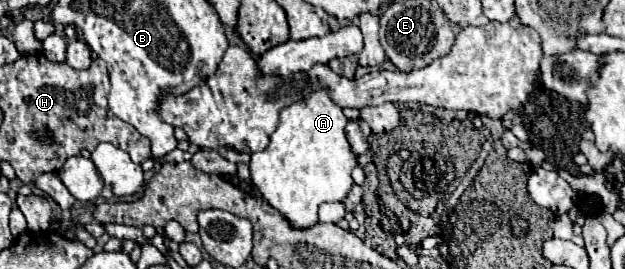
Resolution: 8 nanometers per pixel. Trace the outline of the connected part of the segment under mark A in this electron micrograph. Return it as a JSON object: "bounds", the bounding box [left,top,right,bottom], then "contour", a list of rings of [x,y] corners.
{"bounds":[250,90,356,228],"contour":[[[318,90],[318,92],[312,92],[308,100],[298,100],[296,104],[284,108],[280,112],[280,126],[270,136],[268,148],[262,154],[260,152],[252,154],[250,178],[254,186],[260,190],[262,198],[288,220],[292,228],[316,226],[320,222],[318,220],[320,204],[342,202],[348,196],[354,184],[350,172],[356,166],[356,156],[350,150],[350,144],[344,134],[344,126],[346,126],[346,116],[342,108],[336,106],[324,90]]]}

